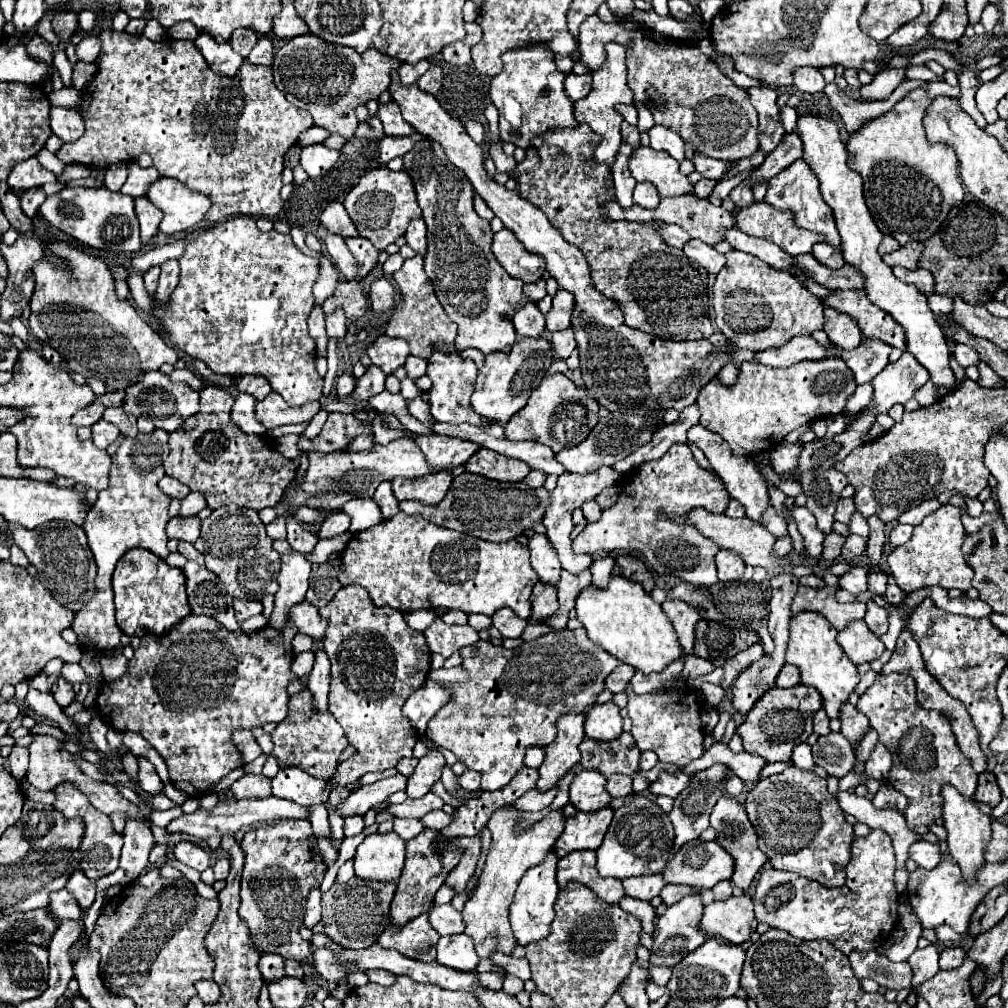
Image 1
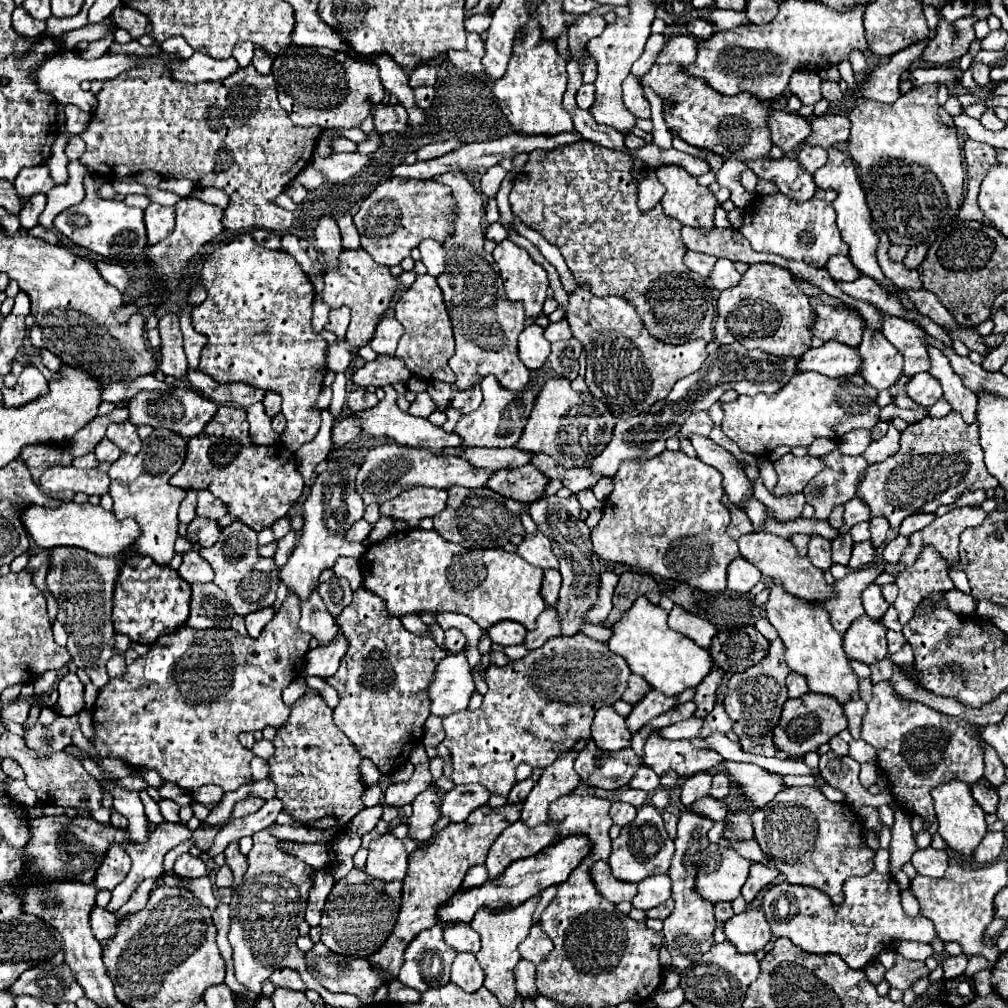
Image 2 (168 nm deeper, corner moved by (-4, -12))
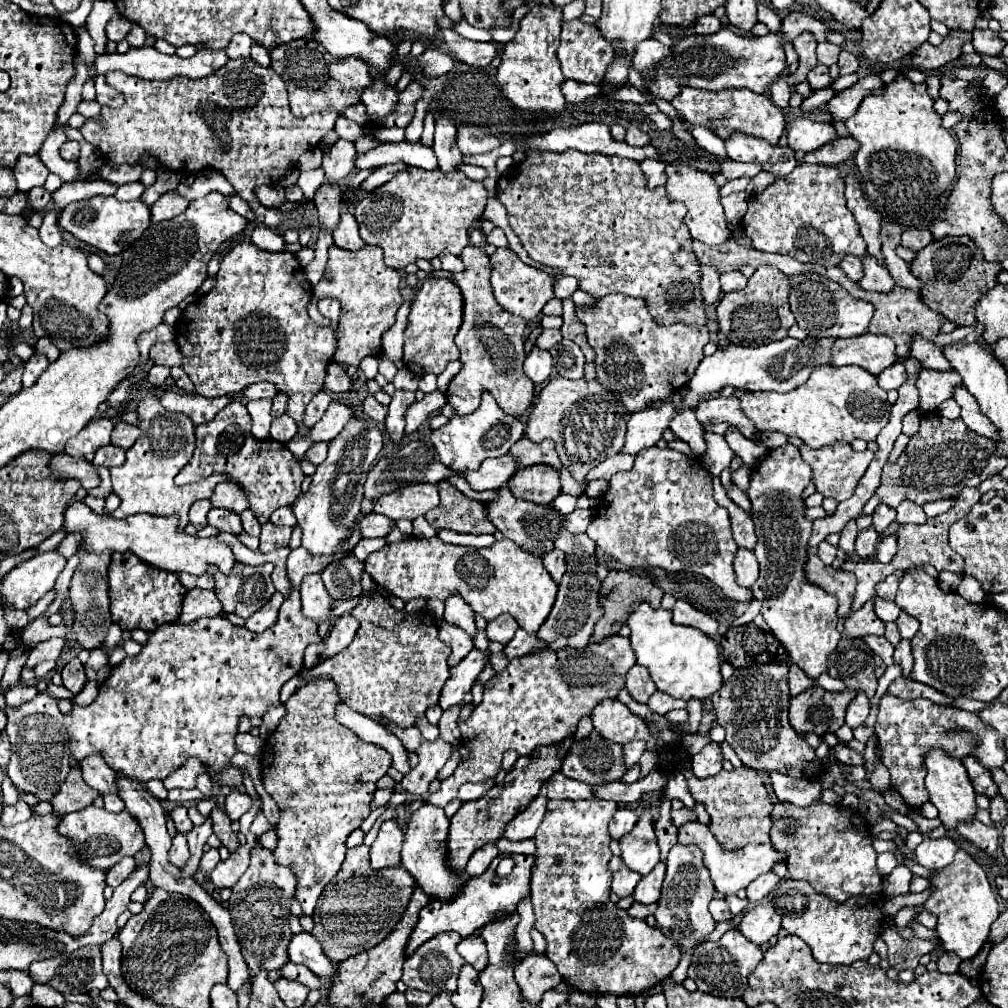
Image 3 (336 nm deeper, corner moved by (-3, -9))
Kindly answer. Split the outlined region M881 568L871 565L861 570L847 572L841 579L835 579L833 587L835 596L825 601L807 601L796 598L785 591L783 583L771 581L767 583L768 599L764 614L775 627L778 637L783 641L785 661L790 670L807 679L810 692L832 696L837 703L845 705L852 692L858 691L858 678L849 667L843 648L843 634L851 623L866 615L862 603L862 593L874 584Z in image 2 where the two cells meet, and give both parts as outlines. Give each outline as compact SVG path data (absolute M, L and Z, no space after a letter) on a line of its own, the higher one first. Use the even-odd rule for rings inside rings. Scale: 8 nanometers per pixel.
M871 565L861 570L847 572L841 579L835 579L833 587L836 588L835 596L829 600L820 601L825 611L829 612L831 625L840 634L845 634L851 623L866 615L862 603L862 593L874 584L881 568Z
M771 581L766 585L768 599L764 614L783 641L785 661L790 670L805 676L810 692L832 696L837 703L845 705L852 692L858 691L858 678L849 667L850 659L844 652L843 635L831 625L829 612L818 601L807 601L789 594L780 581Z

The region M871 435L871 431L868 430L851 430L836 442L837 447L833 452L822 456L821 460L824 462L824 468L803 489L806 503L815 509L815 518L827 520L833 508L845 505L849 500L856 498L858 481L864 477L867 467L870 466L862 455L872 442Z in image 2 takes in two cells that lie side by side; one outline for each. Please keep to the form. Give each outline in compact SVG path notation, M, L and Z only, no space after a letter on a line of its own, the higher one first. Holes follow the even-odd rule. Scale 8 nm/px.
M864 429L851 430L845 436L842 436L837 441L837 447L839 451L848 456L863 455L867 446L871 444L872 436L871 431Z
M838 448L826 456L822 456L821 460L824 462L824 468L809 481L809 484L803 489L803 495L805 495L806 503L815 509L815 518L827 520L833 508L845 505L849 500L856 498L858 481L864 477L866 469L870 465L862 455L848 456Z

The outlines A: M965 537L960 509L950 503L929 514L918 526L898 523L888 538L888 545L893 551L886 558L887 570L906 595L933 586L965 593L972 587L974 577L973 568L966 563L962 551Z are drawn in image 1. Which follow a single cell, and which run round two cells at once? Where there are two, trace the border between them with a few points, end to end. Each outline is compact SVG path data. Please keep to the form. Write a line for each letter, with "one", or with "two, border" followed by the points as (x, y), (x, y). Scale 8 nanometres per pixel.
A: two, border (914, 526), (910, 537), (904, 543), (892, 549)

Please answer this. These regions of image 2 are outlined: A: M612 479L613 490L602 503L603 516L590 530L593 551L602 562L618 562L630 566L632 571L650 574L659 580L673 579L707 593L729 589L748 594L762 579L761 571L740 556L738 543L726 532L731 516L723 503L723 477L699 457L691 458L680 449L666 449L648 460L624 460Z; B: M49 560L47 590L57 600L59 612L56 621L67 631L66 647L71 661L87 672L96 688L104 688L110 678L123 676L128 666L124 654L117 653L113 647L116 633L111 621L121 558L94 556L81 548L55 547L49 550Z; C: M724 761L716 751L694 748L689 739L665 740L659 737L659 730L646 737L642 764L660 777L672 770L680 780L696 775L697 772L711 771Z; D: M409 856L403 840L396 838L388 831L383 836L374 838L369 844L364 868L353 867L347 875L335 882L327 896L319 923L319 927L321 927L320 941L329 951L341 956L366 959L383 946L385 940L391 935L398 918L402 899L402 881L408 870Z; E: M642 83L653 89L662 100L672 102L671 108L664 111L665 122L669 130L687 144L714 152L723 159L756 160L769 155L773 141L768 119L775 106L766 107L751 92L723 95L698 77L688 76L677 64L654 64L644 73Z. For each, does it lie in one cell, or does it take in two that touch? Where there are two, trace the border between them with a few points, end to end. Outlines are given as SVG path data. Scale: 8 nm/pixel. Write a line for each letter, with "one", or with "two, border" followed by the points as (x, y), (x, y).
A: two, border (739, 554), (726, 569), (728, 588)
B: two, border (116, 653), (105, 663), (107, 674), (110, 677)
C: one
D: two, border (364, 868), (373, 878), (386, 882), (401, 881)
E: one

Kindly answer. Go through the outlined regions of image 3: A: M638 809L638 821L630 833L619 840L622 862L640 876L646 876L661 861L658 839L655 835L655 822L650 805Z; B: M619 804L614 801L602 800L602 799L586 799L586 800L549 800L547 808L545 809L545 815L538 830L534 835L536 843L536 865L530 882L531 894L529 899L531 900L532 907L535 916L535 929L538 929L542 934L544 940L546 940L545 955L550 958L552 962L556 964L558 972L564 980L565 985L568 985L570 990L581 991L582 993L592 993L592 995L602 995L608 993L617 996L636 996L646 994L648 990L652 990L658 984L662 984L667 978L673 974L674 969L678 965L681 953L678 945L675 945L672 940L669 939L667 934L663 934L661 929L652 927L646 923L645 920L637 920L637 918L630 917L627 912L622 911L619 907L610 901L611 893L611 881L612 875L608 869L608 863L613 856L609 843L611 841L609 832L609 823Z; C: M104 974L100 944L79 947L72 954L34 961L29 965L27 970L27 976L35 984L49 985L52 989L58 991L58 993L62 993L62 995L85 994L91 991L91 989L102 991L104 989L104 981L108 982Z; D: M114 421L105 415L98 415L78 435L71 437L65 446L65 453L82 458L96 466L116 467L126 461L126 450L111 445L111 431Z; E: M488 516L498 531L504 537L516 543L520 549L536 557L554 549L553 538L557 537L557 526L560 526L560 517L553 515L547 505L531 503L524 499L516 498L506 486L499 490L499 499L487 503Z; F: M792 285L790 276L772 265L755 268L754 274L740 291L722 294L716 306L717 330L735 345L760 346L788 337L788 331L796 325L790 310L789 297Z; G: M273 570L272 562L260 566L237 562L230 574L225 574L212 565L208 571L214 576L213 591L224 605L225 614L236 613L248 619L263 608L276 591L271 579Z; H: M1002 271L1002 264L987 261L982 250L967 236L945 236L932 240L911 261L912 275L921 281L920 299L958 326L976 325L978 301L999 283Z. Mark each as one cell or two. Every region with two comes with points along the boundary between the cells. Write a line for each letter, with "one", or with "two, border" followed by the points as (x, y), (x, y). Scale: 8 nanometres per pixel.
A: one
B: one
C: one
D: two, border (110, 444), (100, 446), (93, 454), (91, 462)
E: one
F: one
G: one
H: one

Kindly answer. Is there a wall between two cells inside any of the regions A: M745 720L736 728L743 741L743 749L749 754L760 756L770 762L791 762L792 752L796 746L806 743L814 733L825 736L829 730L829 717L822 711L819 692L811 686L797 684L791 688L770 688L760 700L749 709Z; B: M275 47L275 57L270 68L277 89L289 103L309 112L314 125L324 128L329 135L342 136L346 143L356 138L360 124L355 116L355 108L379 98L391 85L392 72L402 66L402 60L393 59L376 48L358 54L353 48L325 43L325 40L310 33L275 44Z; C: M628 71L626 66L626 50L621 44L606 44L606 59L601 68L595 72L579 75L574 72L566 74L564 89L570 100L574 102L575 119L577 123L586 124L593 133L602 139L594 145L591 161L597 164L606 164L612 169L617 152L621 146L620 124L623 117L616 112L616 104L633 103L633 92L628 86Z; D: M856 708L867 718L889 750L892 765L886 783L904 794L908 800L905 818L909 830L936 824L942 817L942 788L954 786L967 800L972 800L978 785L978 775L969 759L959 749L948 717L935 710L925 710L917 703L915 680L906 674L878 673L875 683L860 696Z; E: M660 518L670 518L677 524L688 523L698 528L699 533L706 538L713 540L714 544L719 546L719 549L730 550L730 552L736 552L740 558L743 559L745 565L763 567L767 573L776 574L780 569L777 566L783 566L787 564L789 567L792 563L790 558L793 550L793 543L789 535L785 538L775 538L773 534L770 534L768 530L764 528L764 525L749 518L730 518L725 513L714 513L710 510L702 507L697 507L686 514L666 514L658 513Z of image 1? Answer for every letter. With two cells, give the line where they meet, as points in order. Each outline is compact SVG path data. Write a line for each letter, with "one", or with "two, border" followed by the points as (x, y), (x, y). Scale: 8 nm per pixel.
A: two, border (821, 709), (817, 709), (812, 714), (812, 730), (814, 732)
B: one
C: two, border (592, 73), (591, 87), (588, 94), (574, 102)
D: one
E: two, border (778, 539), (772, 545), (771, 554), (773, 556), (789, 556)

